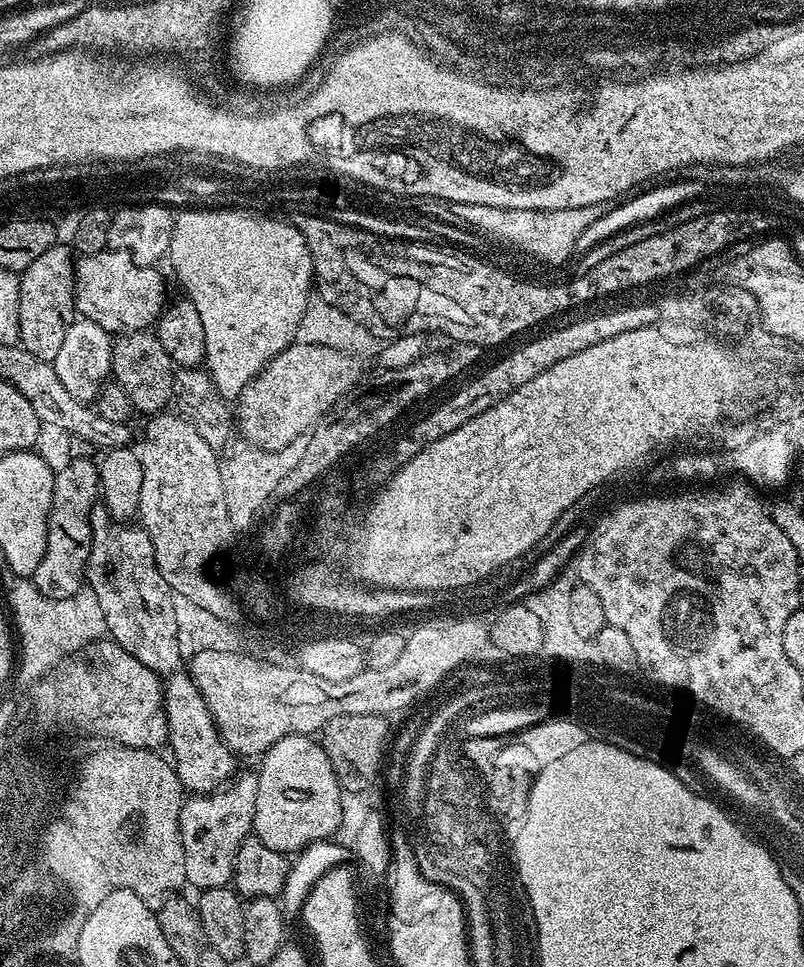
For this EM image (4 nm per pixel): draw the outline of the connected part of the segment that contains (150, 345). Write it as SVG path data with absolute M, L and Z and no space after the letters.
M141 330L119 333L112 341L112 371L111 379L121 384L128 397L132 400L132 407L137 413L159 413L167 409L174 396L174 365L170 354L162 350L162 342L156 337L155 331Z

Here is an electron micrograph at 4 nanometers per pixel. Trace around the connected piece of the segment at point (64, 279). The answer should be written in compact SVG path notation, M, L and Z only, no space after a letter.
M57 242L50 250L46 250L46 254L42 254L42 258L30 262L27 270L19 273L19 278L19 347L34 354L34 358L42 358L50 362L58 354L62 341L66 339L66 330L78 316L74 298L76 273L73 249L67 243Z

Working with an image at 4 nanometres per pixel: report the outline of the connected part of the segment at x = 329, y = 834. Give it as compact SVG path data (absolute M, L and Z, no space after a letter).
M289 734L270 745L259 761L252 832L270 850L296 854L316 841L335 837L344 815L342 789L319 739Z

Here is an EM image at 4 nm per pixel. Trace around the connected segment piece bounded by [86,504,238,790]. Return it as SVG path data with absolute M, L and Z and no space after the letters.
M102 504L93 505L91 548L86 568L97 578L108 576L108 581L100 584L102 606L108 615L108 631L111 639L126 651L135 652L142 659L153 660L156 669L164 669L166 664L171 669L168 711L171 713L172 741L175 741L176 755L182 757L182 770L187 776L204 778L213 790L219 789L237 771L237 757L224 744L219 730L205 715L204 704L201 704L190 680L185 679L185 675L176 668L177 651L169 588L157 575L157 560L148 532L142 526L126 524L129 523L116 519Z

